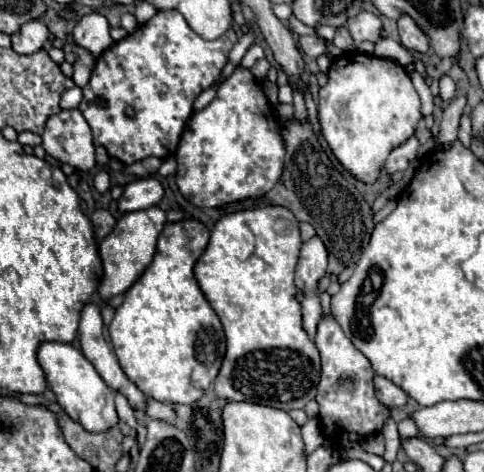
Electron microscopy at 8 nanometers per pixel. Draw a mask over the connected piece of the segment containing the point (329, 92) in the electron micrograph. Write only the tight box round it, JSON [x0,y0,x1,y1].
[319,53,423,183]

